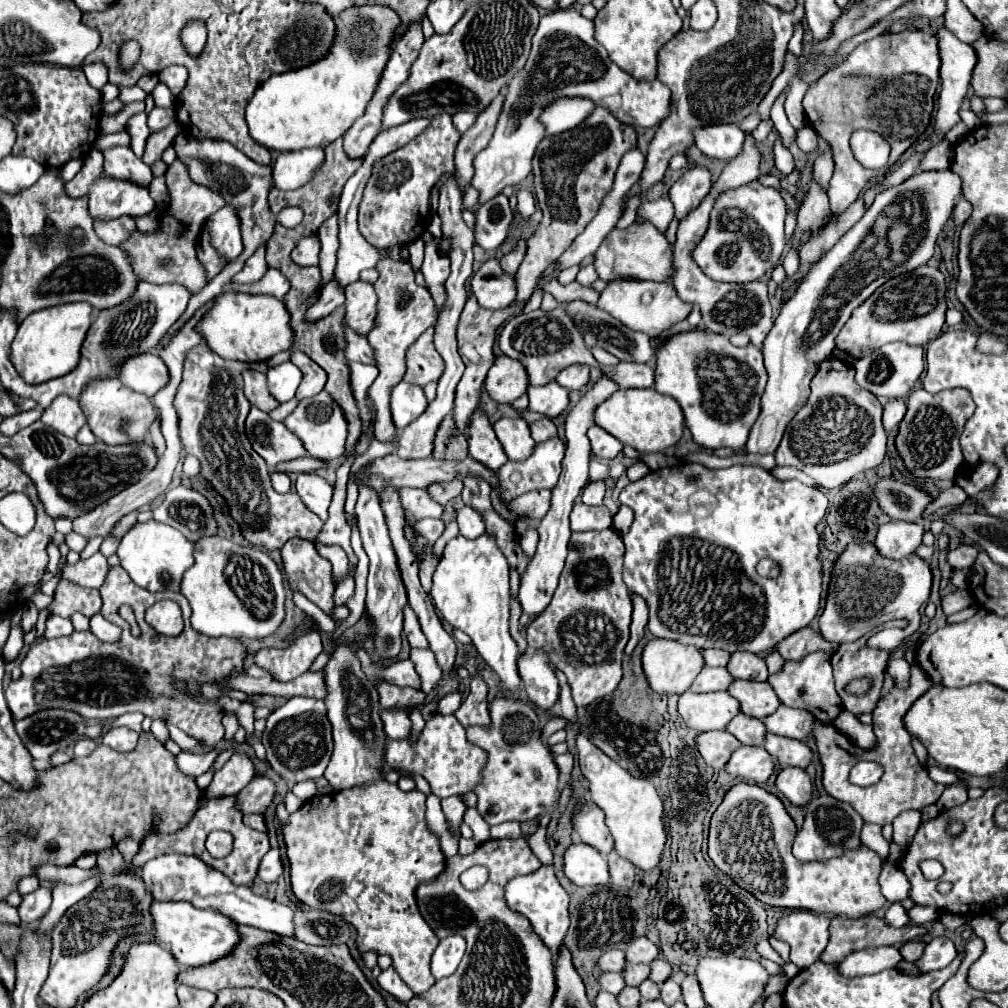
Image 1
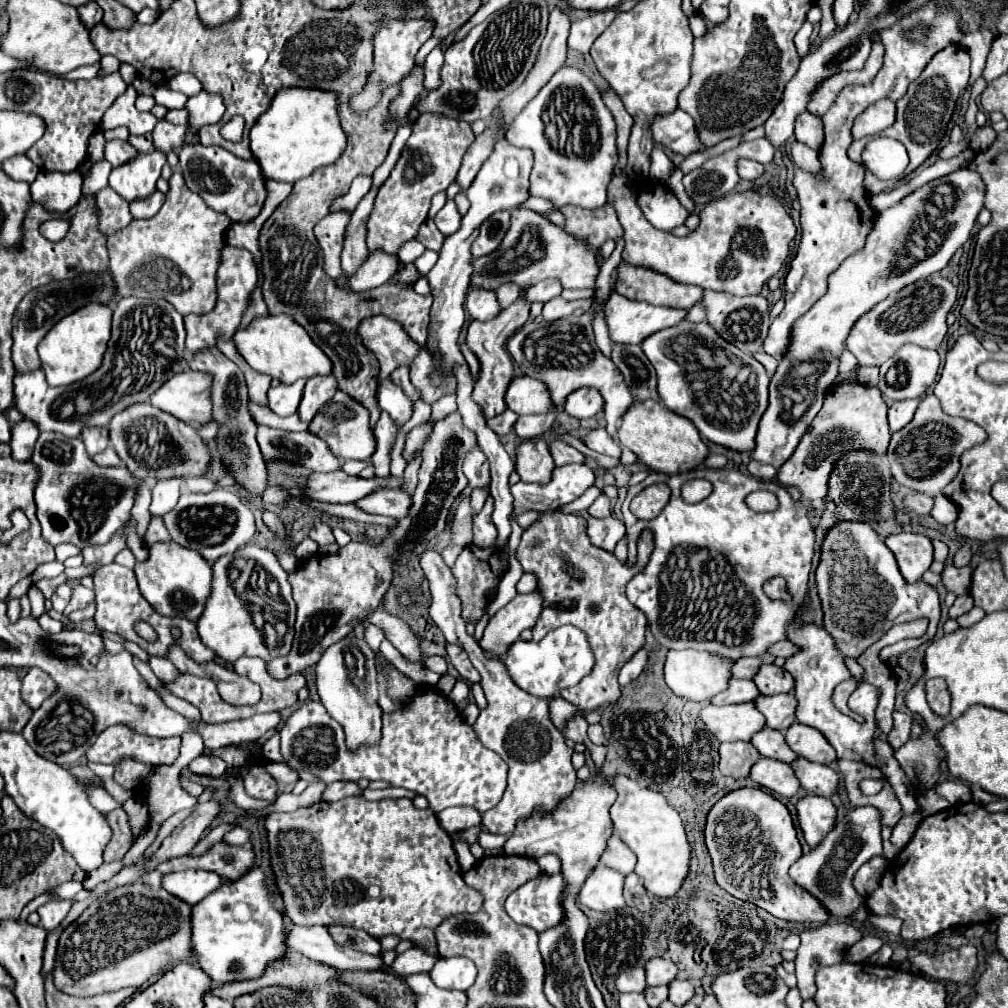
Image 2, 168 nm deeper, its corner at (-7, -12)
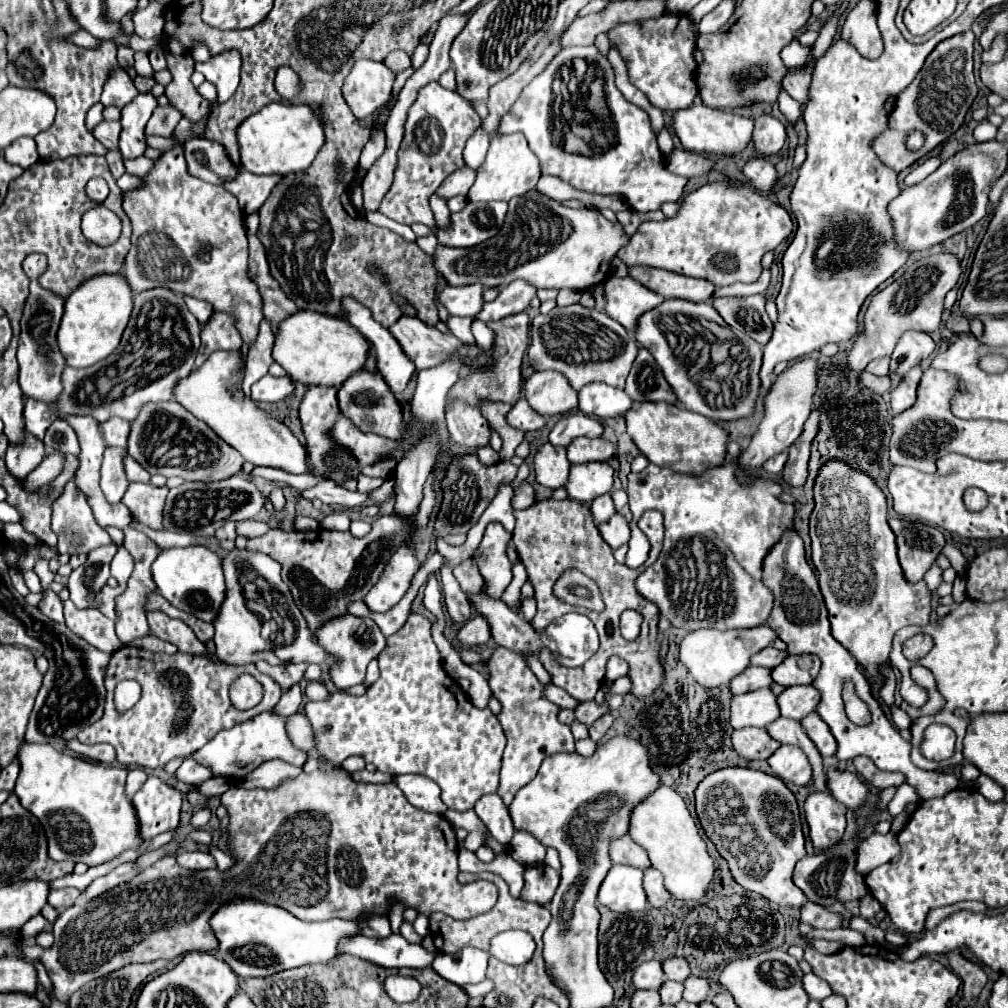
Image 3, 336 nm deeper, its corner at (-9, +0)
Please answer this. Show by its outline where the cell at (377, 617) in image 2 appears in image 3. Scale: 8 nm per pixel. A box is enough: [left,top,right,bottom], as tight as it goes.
[304,616,506,812]

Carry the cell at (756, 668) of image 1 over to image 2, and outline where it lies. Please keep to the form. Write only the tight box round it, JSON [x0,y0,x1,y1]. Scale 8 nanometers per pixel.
[754,664,794,696]

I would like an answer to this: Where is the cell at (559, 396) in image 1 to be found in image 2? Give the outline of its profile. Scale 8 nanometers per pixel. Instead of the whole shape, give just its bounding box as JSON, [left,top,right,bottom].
[514,412,556,440]

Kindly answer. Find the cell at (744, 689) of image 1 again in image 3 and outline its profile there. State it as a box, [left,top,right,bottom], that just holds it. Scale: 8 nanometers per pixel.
[776,686,820,720]

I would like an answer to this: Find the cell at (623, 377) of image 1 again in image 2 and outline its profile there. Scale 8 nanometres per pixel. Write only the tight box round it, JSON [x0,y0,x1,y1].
[508,314,634,438]

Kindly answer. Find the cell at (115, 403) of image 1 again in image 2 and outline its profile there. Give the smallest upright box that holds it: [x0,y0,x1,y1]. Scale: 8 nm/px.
[108,404,210,480]

